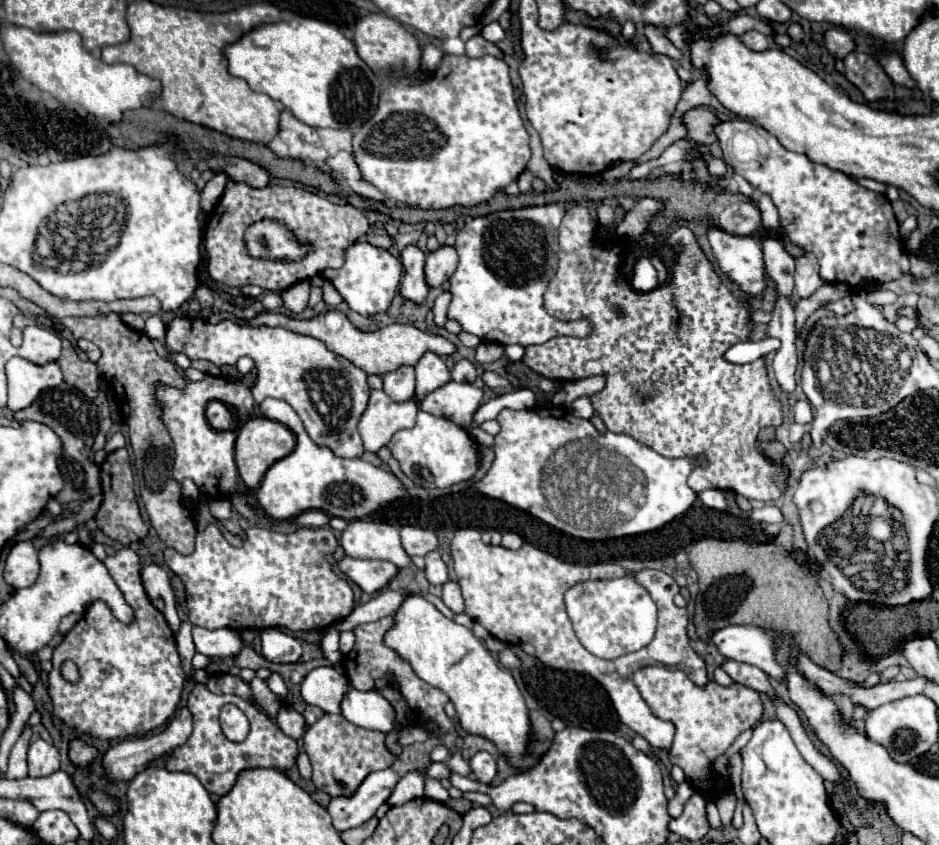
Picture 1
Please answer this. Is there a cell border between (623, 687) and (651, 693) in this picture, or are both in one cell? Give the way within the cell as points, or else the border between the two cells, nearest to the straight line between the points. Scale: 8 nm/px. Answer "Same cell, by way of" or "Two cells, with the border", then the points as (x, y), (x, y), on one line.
Two cells, with the border (663, 719), (658, 719), (652, 713), (652, 710), (648, 707), (646, 701), (642, 699), (638, 688), (633, 682), (634, 673), (638, 669), (652, 665)

